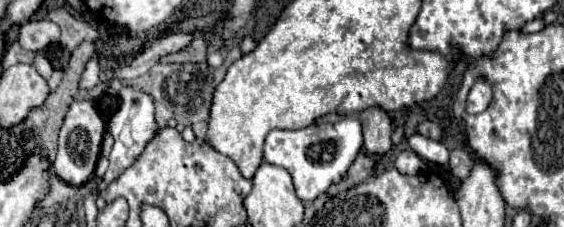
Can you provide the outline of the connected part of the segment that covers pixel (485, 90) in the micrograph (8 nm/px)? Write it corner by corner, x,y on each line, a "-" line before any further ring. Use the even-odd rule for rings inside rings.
479,77
477,83
473,85
473,91
467,97
467,111
469,113
481,113
489,107
493,99
493,87
485,77

